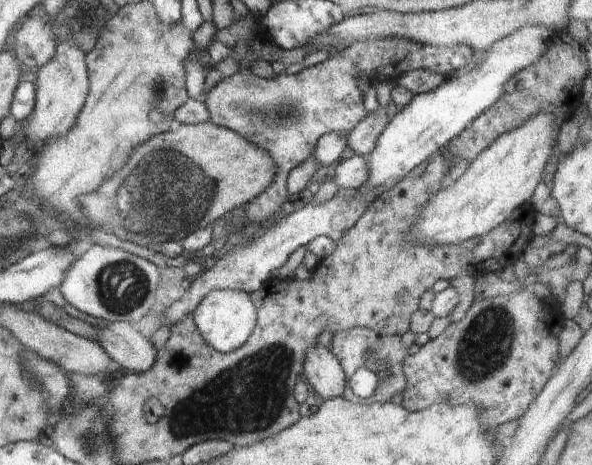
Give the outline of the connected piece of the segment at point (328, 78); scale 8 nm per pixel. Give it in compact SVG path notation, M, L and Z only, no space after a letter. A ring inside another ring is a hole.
M389 36L380 40L355 42L335 54L328 54L323 63L308 66L293 75L285 73L265 79L241 70L231 77L223 78L201 97L209 112L210 121L216 126L233 130L265 150L277 167L274 181L258 198L222 217L230 225L231 238L246 231L254 233L258 226L276 217L281 205L288 199L288 175L294 167L314 153L322 135L350 133L363 120L363 82L376 85L385 80L398 80L404 73L413 70L425 70L449 77L457 69L471 63L475 53L466 44L456 47L440 46ZM235 225L238 231L232 233Z

